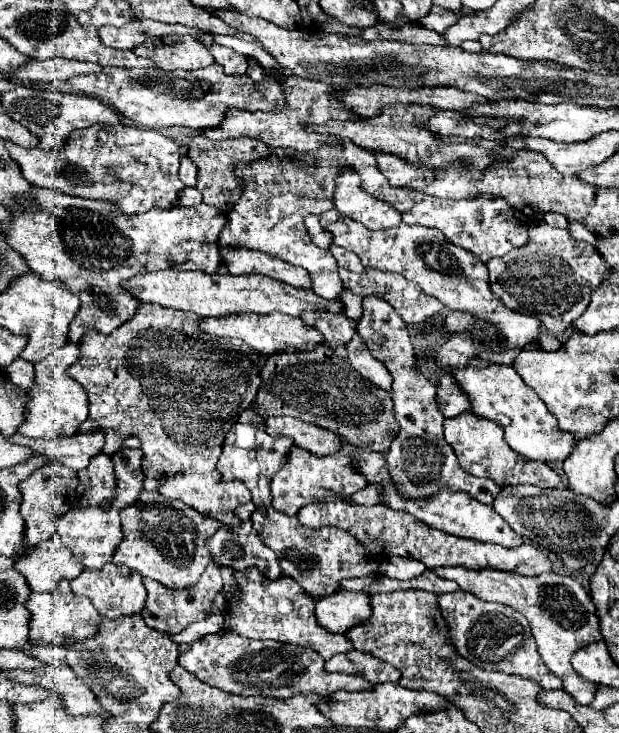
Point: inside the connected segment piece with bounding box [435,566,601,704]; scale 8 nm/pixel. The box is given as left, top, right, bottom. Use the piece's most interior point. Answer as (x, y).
(562, 617)

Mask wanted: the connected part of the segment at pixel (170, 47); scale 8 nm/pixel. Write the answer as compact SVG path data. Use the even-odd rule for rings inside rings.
M157 36L133 48L137 56L149 58L161 70L199 70L213 64L209 50L193 36Z

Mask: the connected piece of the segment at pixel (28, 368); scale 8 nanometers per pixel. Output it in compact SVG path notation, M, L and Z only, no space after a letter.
M17 358L9 368L7 368L7 376L21 386L23 390L31 390L35 386L35 370L33 364L25 362L23 358Z

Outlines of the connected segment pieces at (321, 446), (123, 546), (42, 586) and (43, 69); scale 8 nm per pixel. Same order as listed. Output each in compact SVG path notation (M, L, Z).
M289 416L267 418L265 430L271 436L289 436L295 442L295 446L305 448L317 456L335 454L341 448L341 438L337 434Z
M141 490L137 504L121 510L123 540L117 546L111 562L125 564L169 588L185 588L199 580L205 566L211 562L207 538L221 528L213 516L205 516L179 500L165 500L157 490Z
M49 538L37 544L31 554L17 560L15 568L25 576L31 592L51 592L57 588L59 580L73 580L83 570L59 538Z
M49 58L49 60L31 60L31 64L23 64L13 72L5 72L5 76L15 76L17 80L29 82L63 82L71 76L99 72L99 64L91 62L75 62L67 58Z

